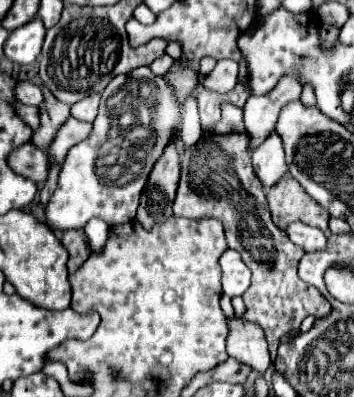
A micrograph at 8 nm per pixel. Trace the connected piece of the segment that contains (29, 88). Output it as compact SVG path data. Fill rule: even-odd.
M20 80L16 82L16 98L22 104L30 104L30 106L38 106L42 102L42 92L36 84Z

